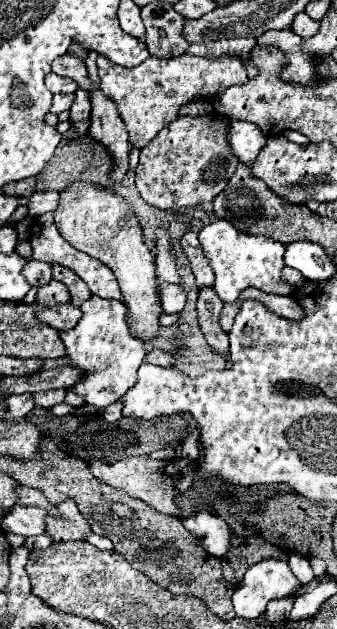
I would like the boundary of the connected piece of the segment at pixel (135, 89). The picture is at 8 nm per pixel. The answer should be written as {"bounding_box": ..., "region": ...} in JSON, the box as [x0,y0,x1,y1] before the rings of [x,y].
{"bounding_box":[98,56,248,146],"region":[[[98,56],[98,76],[100,86],[108,98],[118,106],[118,112],[130,132],[130,144],[146,146],[164,126],[178,118],[180,106],[208,98],[214,100],[232,84],[244,84],[248,74],[238,58],[200,58],[200,56],[180,56],[180,58],[154,58],[148,56],[136,68],[122,68],[108,58]]]}

